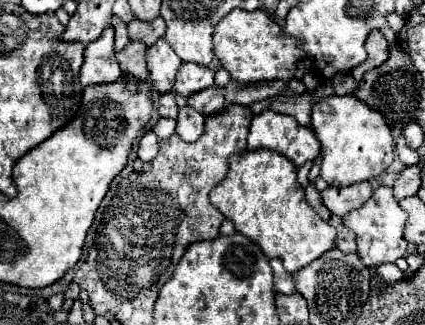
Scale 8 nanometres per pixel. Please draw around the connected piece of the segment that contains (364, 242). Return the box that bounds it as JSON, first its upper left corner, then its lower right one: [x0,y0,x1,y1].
[341,186,407,268]

